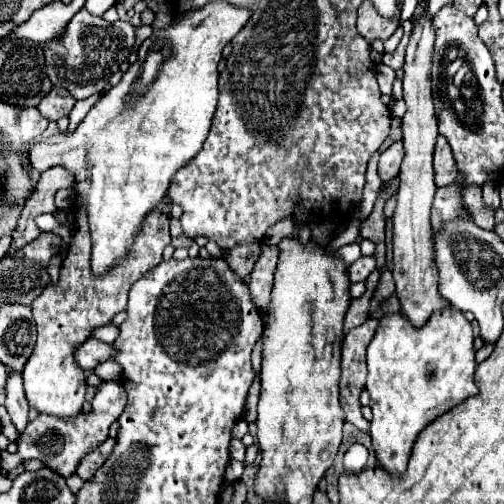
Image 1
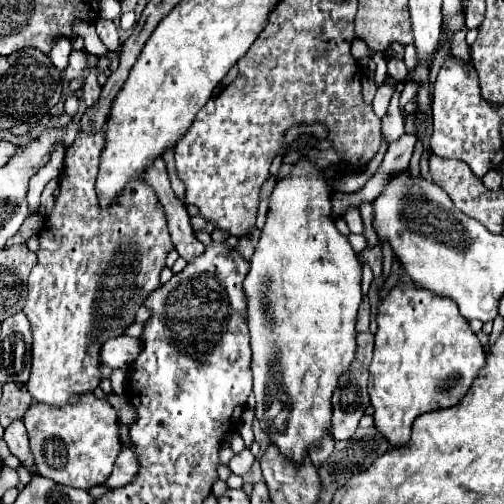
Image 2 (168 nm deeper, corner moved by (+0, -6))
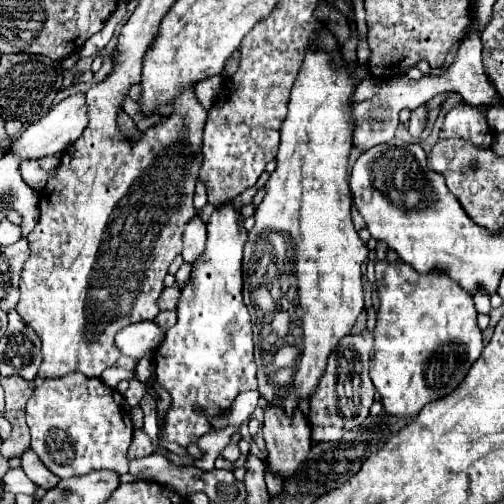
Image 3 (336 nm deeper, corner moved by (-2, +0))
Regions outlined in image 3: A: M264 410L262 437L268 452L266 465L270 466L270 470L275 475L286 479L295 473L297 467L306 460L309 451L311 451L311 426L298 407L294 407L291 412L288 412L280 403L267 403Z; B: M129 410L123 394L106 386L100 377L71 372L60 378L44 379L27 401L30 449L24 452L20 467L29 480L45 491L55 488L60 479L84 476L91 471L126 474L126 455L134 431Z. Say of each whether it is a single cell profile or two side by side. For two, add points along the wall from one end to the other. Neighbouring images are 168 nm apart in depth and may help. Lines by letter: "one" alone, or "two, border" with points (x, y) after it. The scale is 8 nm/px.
A: one
B: two, border (30, 448), (42, 463), (60, 478)

